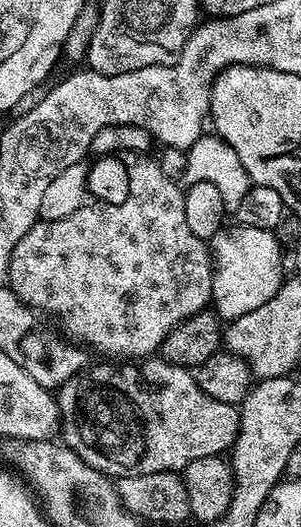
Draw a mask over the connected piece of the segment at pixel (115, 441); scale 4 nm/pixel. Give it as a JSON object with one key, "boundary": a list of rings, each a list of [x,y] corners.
{"boundary":[[[147,357],[142,360],[143,363],[138,367],[135,361],[103,361],[107,363],[99,363],[88,366],[86,369],[72,374],[72,379],[67,379],[60,385],[57,390],[57,402],[59,404],[59,417],[61,420],[61,439],[66,446],[71,447],[77,453],[77,457],[81,457],[81,461],[85,461],[93,469],[102,471],[104,475],[118,477],[133,477],[141,473],[157,473],[158,471],[178,471],[182,472],[184,467],[189,465],[189,461],[193,461],[197,457],[209,457],[210,455],[223,455],[230,452],[231,446],[235,444],[235,438],[239,432],[239,407],[233,403],[222,403],[213,397],[209,397],[209,393],[205,393],[205,389],[201,389],[201,385],[197,385],[194,374],[188,368],[181,365],[173,365],[168,363],[162,357]]]}

